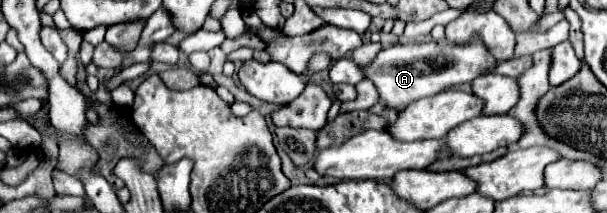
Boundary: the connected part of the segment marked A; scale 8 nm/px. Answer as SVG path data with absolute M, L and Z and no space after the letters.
M444 38L440 42L430 40L430 42L396 44L382 48L374 58L374 62L368 68L364 68L364 74L376 84L382 104L386 104L388 108L404 110L404 106L408 106L418 98L434 96L450 86L468 84L474 78L478 78L484 70L494 66L496 60L486 52L484 44L478 38L474 38L464 46L452 46Z

